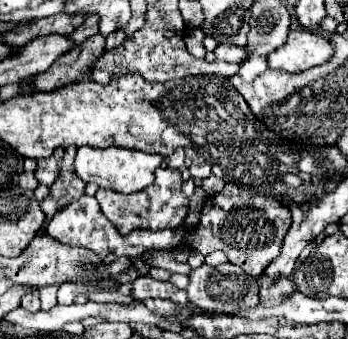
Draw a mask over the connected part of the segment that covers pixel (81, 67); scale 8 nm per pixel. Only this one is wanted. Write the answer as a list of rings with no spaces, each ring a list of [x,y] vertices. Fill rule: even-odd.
[[[98,32],[90,38],[86,38],[82,44],[74,46],[62,58],[58,58],[58,62],[54,62],[54,66],[50,66],[50,70],[32,76],[32,82],[22,80],[20,94],[52,92],[52,90],[70,86],[74,82],[90,80],[92,68],[104,52],[106,52],[106,40]]]

